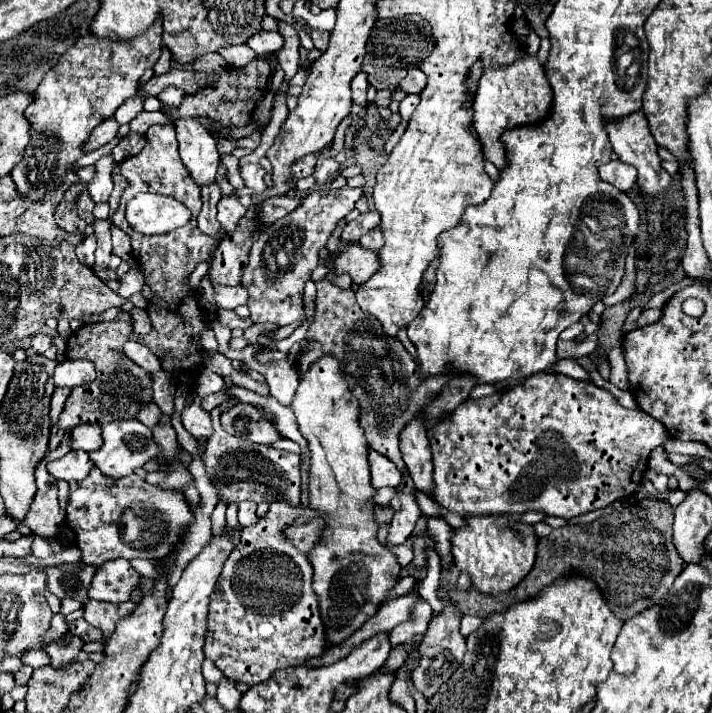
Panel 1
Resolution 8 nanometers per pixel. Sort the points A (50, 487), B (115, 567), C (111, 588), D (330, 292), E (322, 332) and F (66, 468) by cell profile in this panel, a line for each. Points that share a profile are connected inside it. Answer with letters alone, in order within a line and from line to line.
A
B C
D E
F

